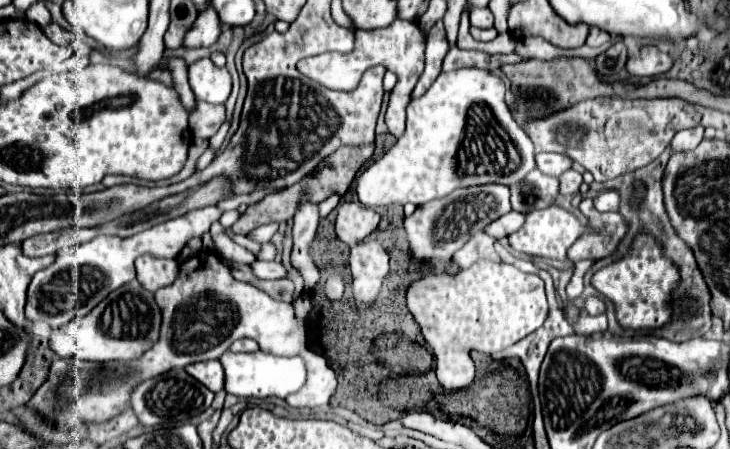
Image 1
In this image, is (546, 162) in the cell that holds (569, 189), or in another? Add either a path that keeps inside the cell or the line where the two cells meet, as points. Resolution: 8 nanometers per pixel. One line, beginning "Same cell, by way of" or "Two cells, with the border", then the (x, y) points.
Two cells, with the border (558, 178), (562, 173), (564, 173), (564, 171), (567, 171), (568, 169), (575, 167)

